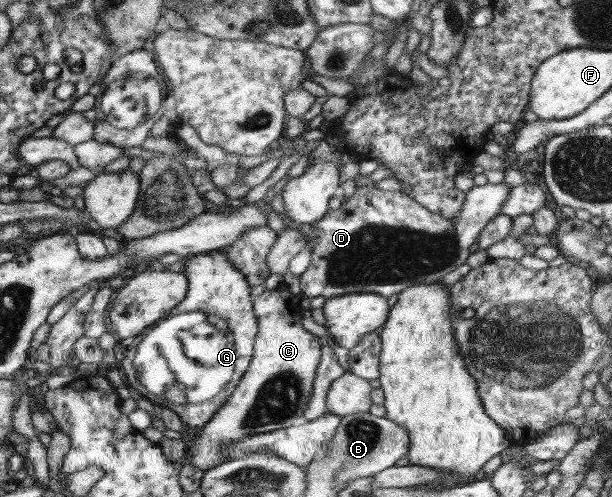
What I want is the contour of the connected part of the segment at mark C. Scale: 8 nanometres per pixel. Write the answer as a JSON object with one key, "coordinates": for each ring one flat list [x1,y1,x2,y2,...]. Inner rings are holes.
{"coordinates":[[280,284,254,296,253,311,258,321,250,366,228,400,203,426,191,447,192,464,204,471,227,460,227,446,241,438,304,423,303,412,313,393,314,379,321,357,320,338,296,321,297,301,287,285]]}

